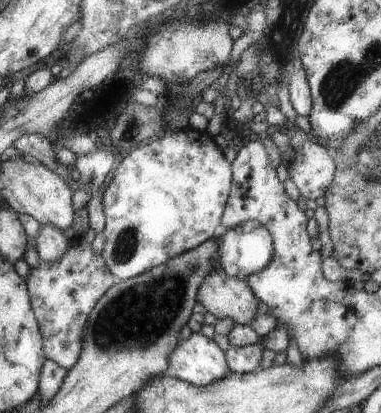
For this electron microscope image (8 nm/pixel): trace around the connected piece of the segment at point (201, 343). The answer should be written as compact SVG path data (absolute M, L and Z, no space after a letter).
M198 331L178 342L169 356L167 374L198 388L218 382L228 372L225 352Z

